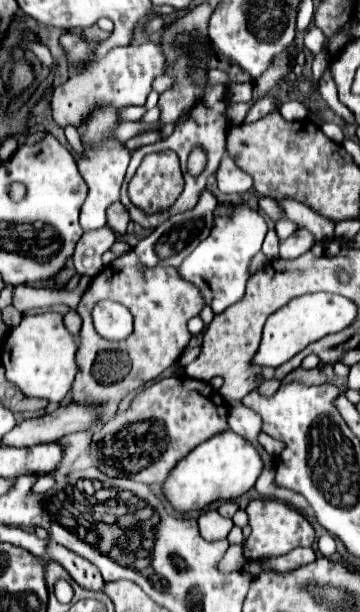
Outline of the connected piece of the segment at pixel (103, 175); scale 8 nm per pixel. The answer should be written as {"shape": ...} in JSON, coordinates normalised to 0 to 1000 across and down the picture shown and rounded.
{"shape":[[[283,176],[278,183],[261,183],[239,199],[239,216],[228,216],[239,258],[217,261],[217,278],[244,301],[244,324],[222,346],[222,369],[233,376],[272,376],[294,369],[294,340],[328,327],[333,304],[339,304],[333,297],[361,265],[361,245],[350,245],[333,232],[306,225],[306,216],[328,206],[322,186],[328,186],[322,176]]]}

